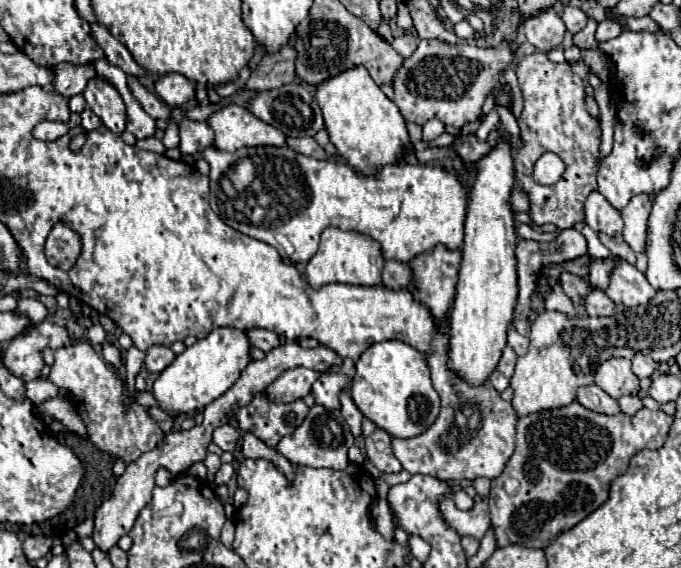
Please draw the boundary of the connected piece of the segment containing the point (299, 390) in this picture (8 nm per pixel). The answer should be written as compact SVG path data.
M293 367L281 373L267 389L265 397L275 403L293 403L311 393L311 385L319 379L321 373L307 367Z

